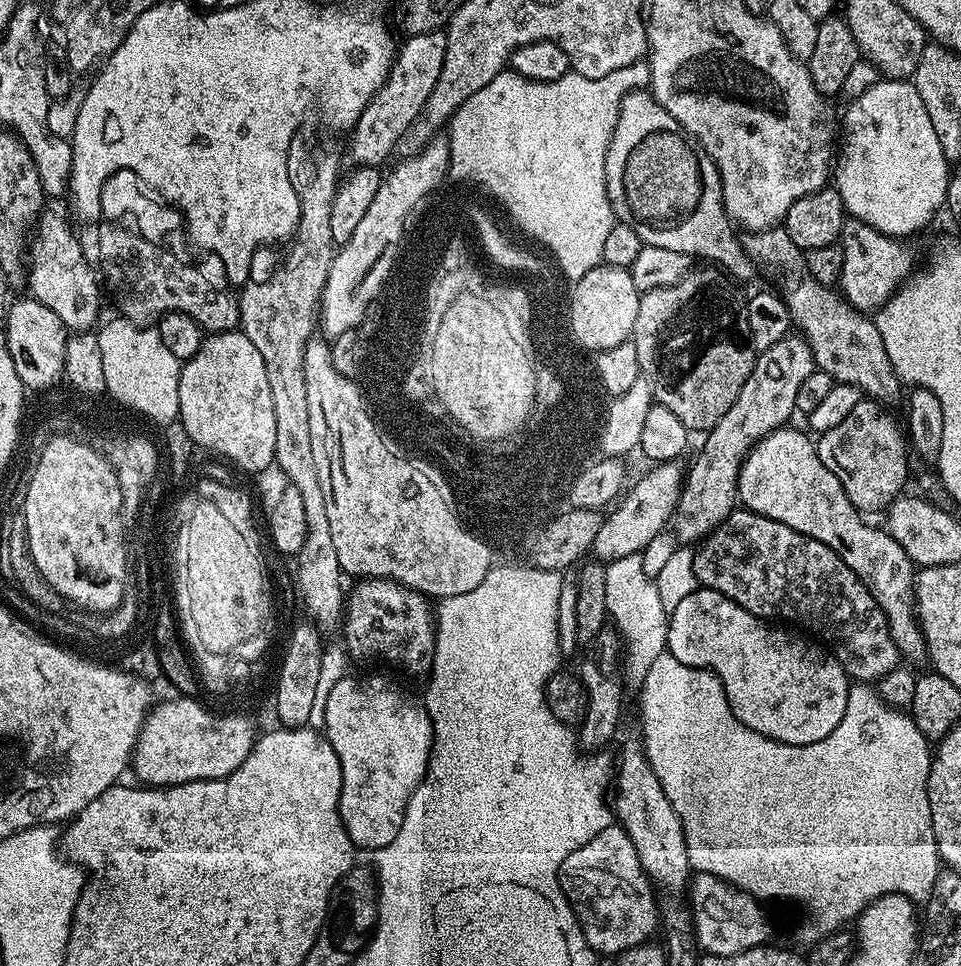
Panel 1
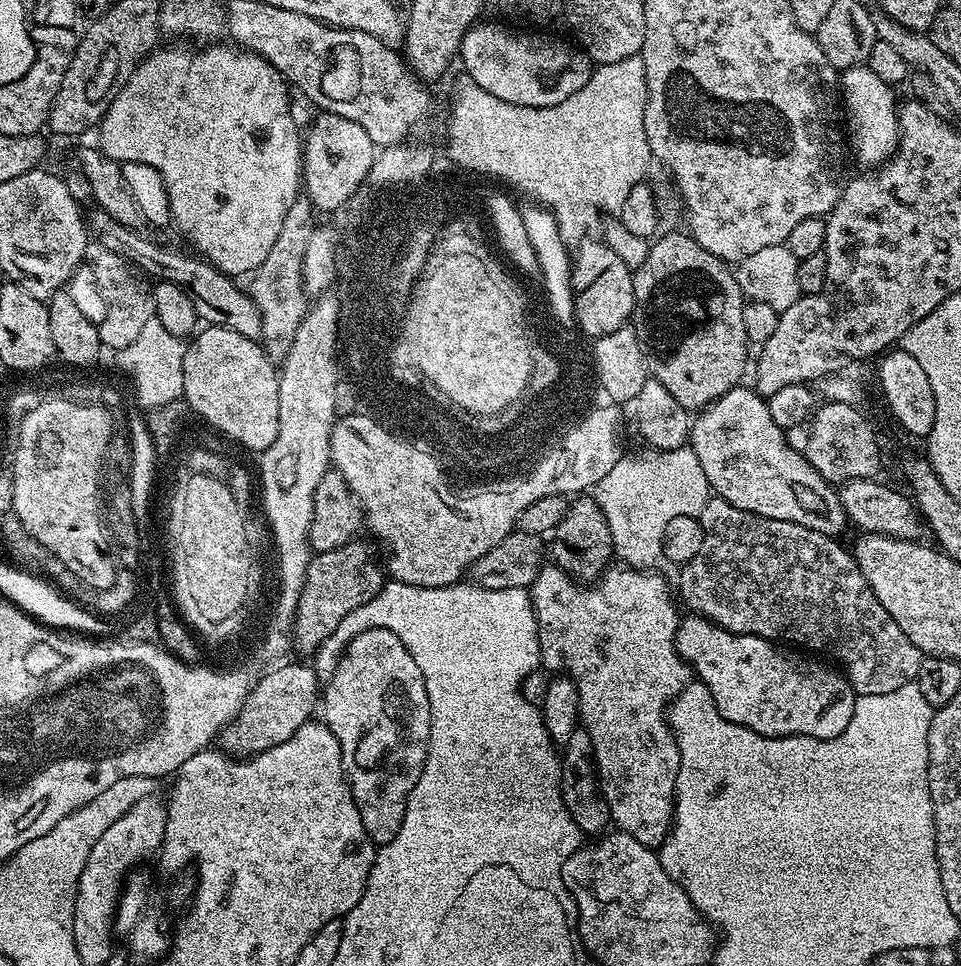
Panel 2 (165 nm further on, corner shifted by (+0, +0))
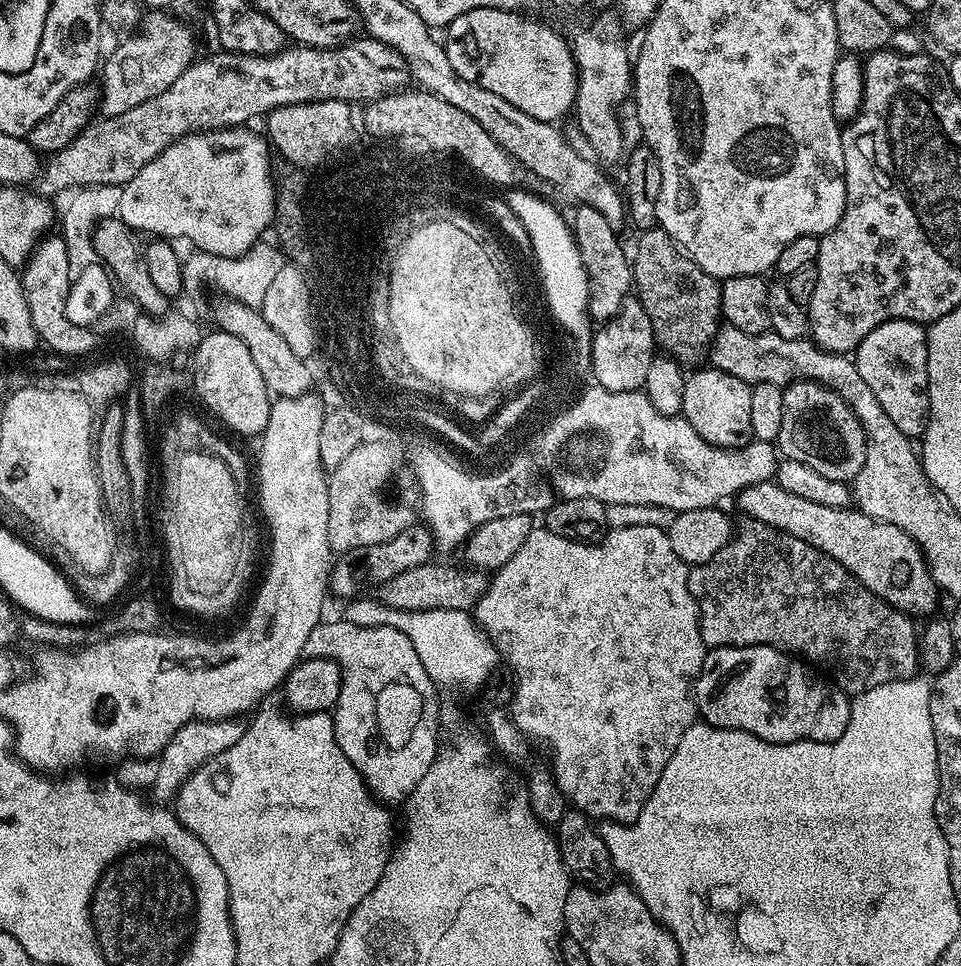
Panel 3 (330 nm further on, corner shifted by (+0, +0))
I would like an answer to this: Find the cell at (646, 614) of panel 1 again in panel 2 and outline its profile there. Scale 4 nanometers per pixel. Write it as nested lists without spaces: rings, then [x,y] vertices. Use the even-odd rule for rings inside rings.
[[[684,445],[674,451],[648,455],[652,456],[621,457],[595,485],[592,495],[610,527],[613,555],[627,567],[660,570],[667,565],[664,550],[667,523],[680,517],[699,517],[710,499],[710,489],[702,462],[698,462],[692,447]]]

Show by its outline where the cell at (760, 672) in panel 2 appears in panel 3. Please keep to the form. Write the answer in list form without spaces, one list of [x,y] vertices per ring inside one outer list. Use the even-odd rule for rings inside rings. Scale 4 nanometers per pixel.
[[[761,644],[711,649],[694,685],[699,715],[715,728],[737,728],[771,744],[799,740],[830,744],[842,738],[850,722],[852,705],[839,688],[831,683],[823,684],[803,666],[789,653]]]

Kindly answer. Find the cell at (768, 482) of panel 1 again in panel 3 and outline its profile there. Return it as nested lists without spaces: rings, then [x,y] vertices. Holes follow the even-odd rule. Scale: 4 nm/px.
[[[704,366],[684,382],[683,417],[706,442],[719,448],[743,448],[753,439],[750,426],[750,398],[753,385],[734,378],[719,368]]]

